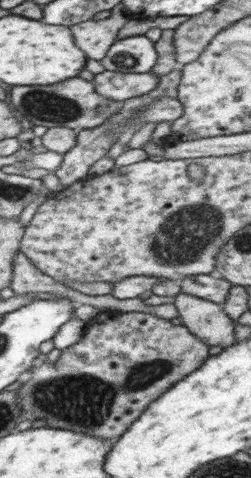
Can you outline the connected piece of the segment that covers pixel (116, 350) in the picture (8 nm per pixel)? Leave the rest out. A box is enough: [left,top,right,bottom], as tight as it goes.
[17,310,208,438]

